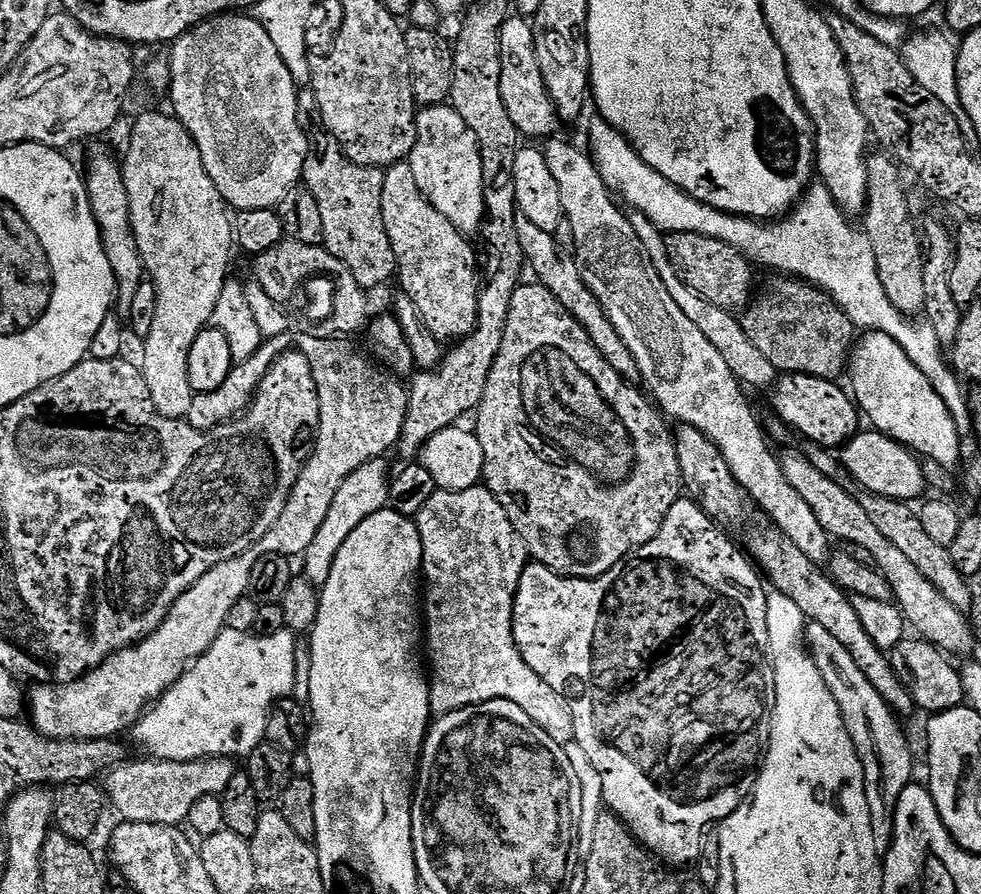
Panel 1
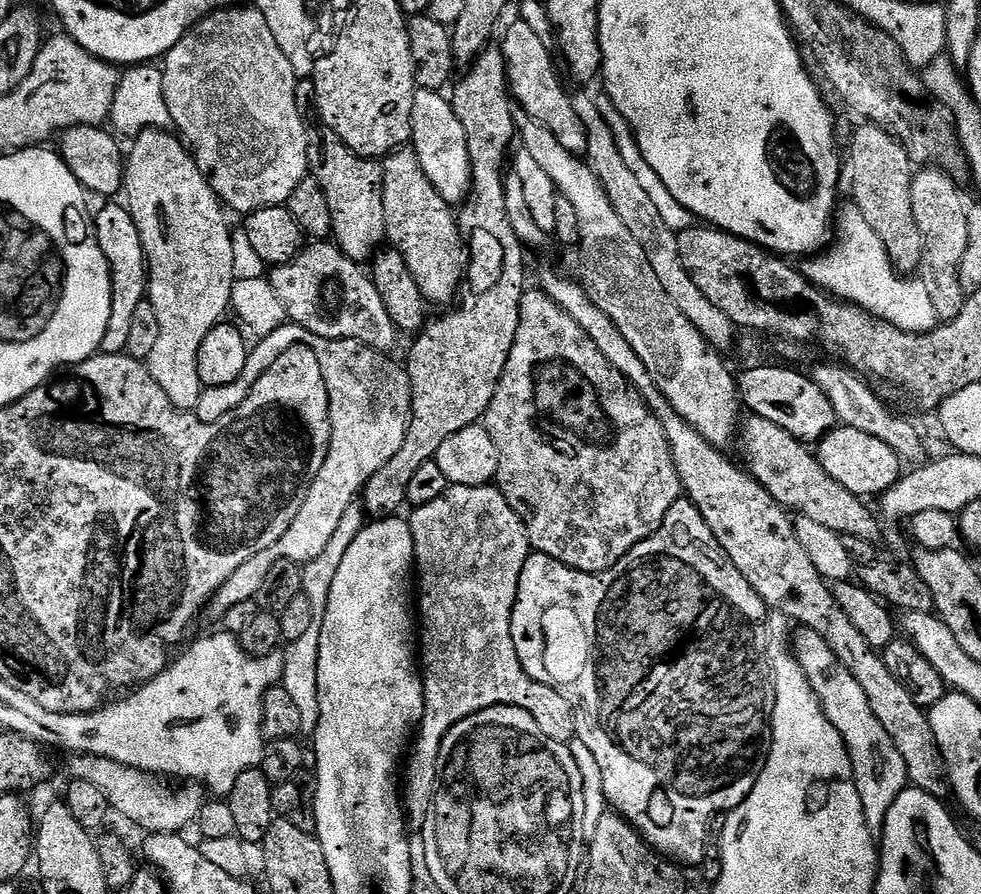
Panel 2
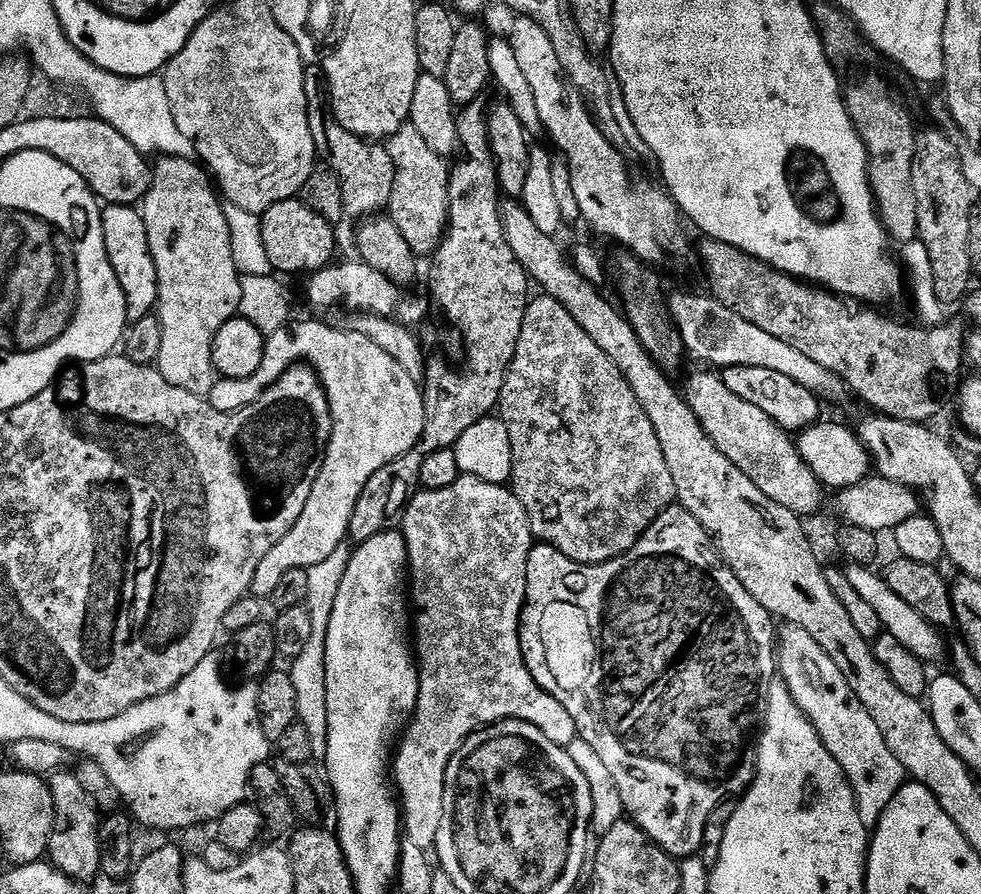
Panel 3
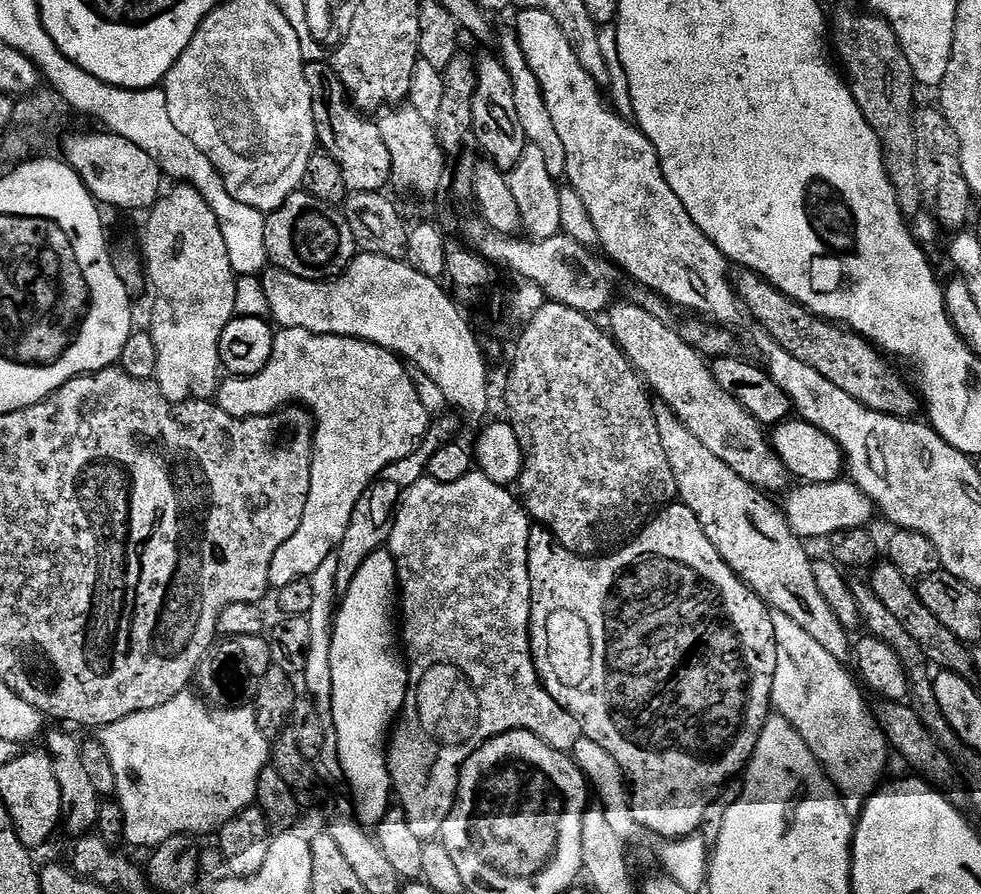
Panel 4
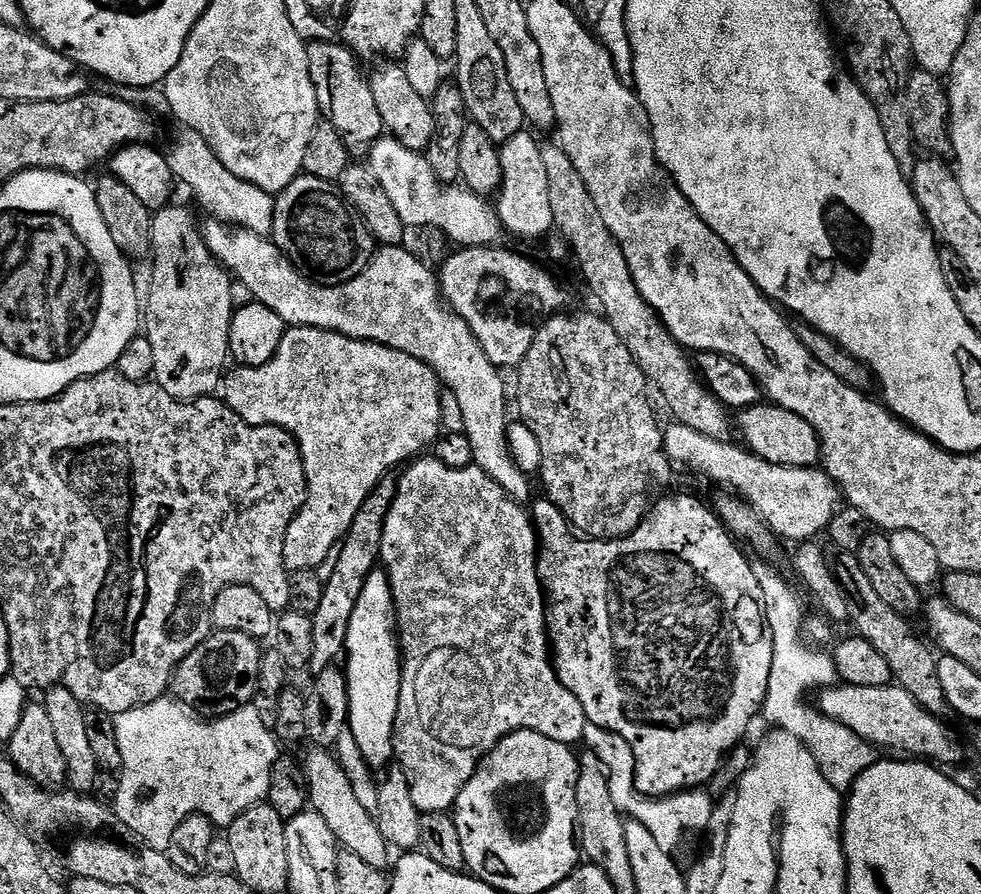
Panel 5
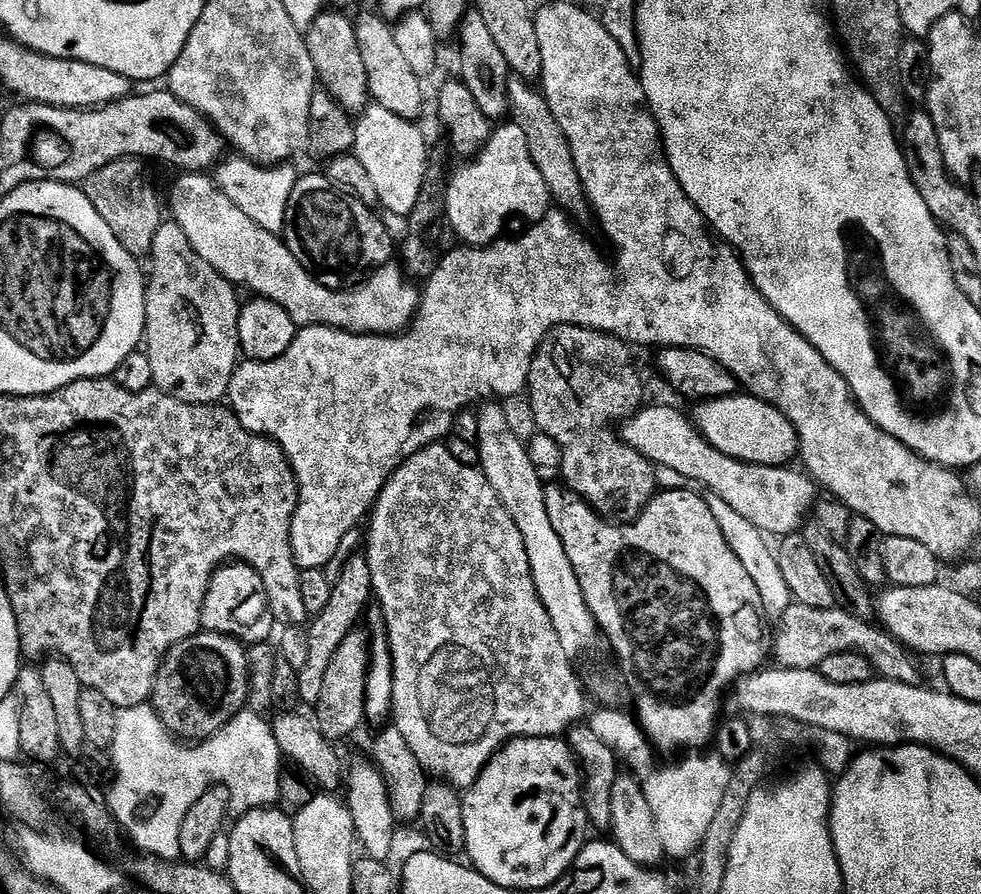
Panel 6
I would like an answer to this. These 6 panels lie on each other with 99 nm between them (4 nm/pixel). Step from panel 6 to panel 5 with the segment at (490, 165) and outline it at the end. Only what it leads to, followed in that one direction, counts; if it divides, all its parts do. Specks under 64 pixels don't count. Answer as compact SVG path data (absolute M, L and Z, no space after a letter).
M531 131L519 132L514 138L510 138L500 148L500 161L502 162L502 179L498 189L498 199L494 209L504 224L505 233L521 236L524 240L536 240L539 236L547 237L555 229L554 209L550 207L550 189L546 179L546 165L542 163L541 141L536 141Z

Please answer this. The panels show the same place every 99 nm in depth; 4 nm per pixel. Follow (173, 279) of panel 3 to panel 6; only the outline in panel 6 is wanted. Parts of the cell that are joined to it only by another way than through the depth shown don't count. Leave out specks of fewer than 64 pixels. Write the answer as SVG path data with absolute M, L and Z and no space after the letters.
M174 222L161 223L158 234L154 236L150 263L152 276L150 272L146 280L148 297L143 343L153 370L152 383L166 395L187 404L219 405L223 401L220 399L229 395L233 387L232 375L238 372L242 360L238 338L242 300L236 297L237 289L198 255L194 246L190 246L190 238L186 238Z

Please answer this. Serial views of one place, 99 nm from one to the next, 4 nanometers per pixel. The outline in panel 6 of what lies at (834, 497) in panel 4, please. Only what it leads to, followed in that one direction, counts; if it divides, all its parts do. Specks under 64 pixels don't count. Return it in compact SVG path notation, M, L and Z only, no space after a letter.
M656 404L653 408L648 407L641 407L636 415L624 421L622 439L631 448L638 450L638 454L642 454L649 462L655 464L657 469L669 468L675 470L677 474L682 474L682 478L686 478L693 485L701 484L701 486L696 486L718 494L718 498L722 498L722 502L727 502L732 509L738 510L738 514L742 514L742 518L754 522L754 526L758 526L758 530L769 537L783 538L799 533L805 527L818 499L817 485L811 476L803 471L800 471L801 473L795 472L795 467L792 466L771 468L770 466L758 466L757 464L743 464L740 460L735 460L718 450L714 450L714 446L708 444L695 423L689 417L687 420L678 409L671 408L668 404Z

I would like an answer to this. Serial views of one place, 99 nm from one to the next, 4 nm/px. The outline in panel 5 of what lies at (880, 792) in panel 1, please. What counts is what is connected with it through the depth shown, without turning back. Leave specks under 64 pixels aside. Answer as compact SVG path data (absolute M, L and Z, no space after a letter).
M768 562L753 563L754 578L764 591L764 609L768 611L768 631L774 642L774 666L770 666L770 686L762 709L763 719L767 719L775 729L794 735L802 741L815 756L823 777L841 794L851 791L851 786L861 774L878 759L877 749L849 727L834 722L822 715L817 707L807 704L804 695L833 687L837 683L836 663L827 651L809 646L802 639L802 629L806 611L800 605L796 592L768 565Z

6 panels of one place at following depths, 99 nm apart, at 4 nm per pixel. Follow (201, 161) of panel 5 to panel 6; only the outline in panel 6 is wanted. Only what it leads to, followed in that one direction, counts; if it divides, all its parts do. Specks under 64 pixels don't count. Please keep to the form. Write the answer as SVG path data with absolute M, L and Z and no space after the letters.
M227 159L215 169L216 185L222 190L222 194L226 194L226 198L230 198L230 202L234 202L234 206L238 206L238 210L242 210L242 214L254 218L254 222L262 226L262 230L280 236L287 222L290 196L294 194L298 172L288 168L292 166L265 166L255 164L253 160L235 159Z

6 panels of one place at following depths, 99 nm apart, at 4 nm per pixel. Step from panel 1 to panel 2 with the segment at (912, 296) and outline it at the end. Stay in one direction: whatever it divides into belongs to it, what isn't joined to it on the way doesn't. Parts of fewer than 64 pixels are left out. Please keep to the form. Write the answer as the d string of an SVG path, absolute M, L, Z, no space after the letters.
M867 122L846 144L846 176L852 179L851 199L862 210L862 218L870 222L874 234L882 238L886 254L890 254L892 265L901 274L912 274L922 262L922 234L918 222L914 222L914 206L910 202L910 190L914 165L904 147L890 133L876 124Z

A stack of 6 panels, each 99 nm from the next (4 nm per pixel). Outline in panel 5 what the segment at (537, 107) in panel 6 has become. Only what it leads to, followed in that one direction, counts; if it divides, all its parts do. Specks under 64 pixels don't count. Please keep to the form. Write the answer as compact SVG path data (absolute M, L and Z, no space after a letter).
M545 143L540 149L542 163L546 165L546 179L550 189L550 207L554 209L555 231L567 241L571 255L580 263L580 272L588 283L588 288L600 299L602 315L608 320L622 338L626 350L638 362L653 389L660 391L666 407L672 411L671 419L677 424L690 426L690 430L698 430L698 434L706 434L706 438L715 440L729 439L734 432L734 424L730 419L729 409L715 394L708 391L704 381L700 379L689 353L666 330L660 321L660 315L642 298L634 278L630 274L630 266L626 255L622 252L618 238L606 226L602 218L602 210L590 196L586 182L582 182L582 174L566 158L559 143Z

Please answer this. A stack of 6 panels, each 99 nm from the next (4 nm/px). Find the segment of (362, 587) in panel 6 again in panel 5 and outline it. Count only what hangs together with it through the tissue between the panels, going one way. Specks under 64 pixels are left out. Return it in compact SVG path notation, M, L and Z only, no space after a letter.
M382 482L362 502L362 510L354 514L354 522L350 530L344 533L342 543L335 553L334 574L324 581L322 590L322 602L318 604L318 610L311 613L314 626L314 654L310 665L313 673L321 672L333 667L336 660L345 655L344 647L350 630L350 614L354 614L354 606L358 606L358 594L362 594L362 586L366 586L366 578L377 571L380 564L380 551L382 550L382 534L388 512L392 509L394 495L393 485Z

